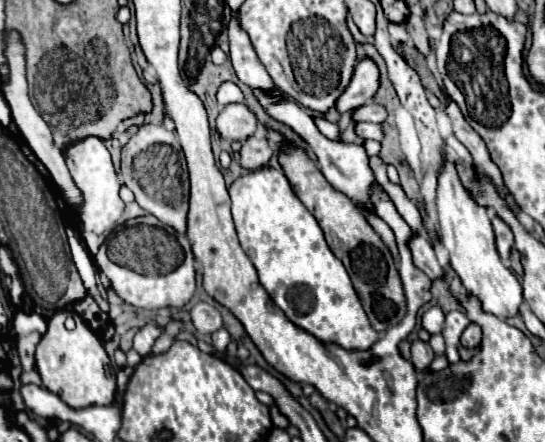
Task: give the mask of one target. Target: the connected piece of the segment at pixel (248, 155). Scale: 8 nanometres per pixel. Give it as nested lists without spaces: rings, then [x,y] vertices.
[[[250,137],[242,143],[242,149],[240,149],[240,165],[248,171],[256,171],[256,169],[262,169],[268,165],[270,157],[272,157],[272,147],[268,145],[266,139],[256,139],[256,137]]]

